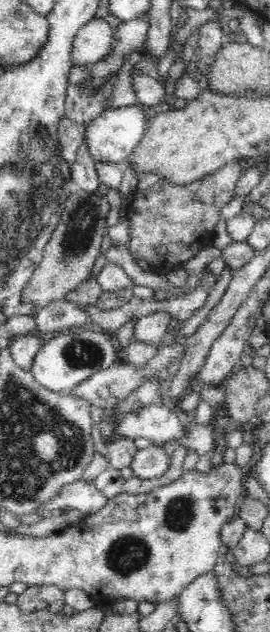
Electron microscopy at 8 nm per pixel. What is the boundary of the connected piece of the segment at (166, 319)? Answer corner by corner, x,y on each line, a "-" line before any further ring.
164,311
155,312
143,316
132,325
133,342
145,342
146,344
158,345
164,334
174,326
173,318

